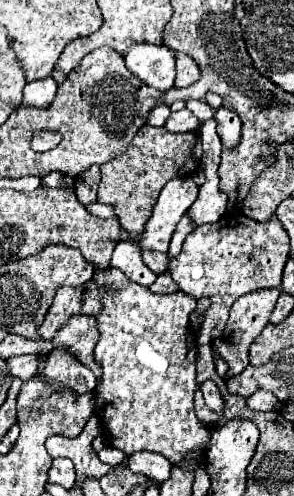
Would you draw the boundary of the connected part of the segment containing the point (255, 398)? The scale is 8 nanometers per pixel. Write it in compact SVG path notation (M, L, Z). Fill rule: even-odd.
M256 391L252 397L246 399L246 403L254 411L270 411L278 405L278 399L270 391Z

